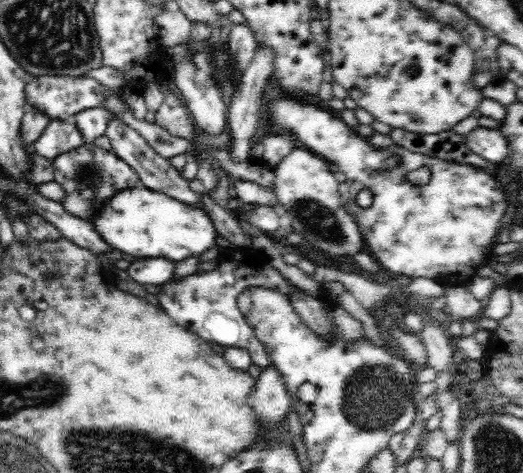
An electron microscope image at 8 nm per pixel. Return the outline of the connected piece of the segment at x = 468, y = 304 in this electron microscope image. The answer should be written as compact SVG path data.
M453 285L445 295L445 303L453 321L479 319L483 311L481 299L477 299L469 289L465 289L465 285Z

